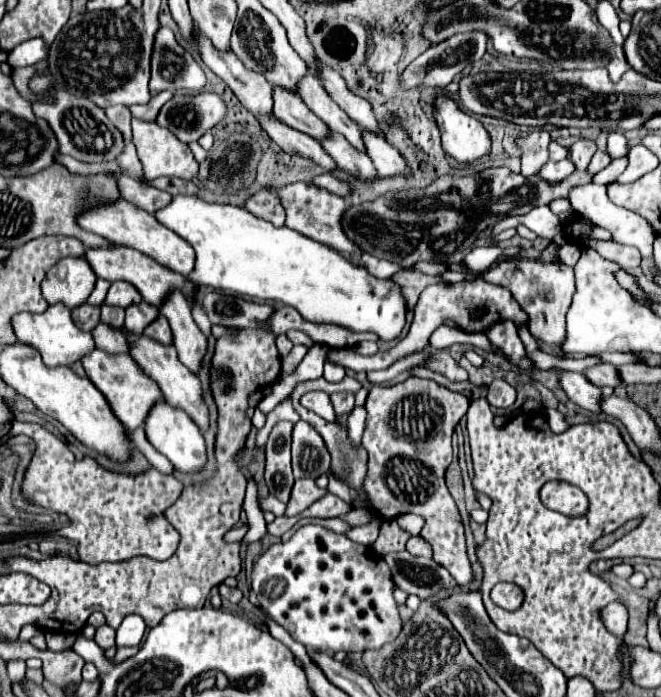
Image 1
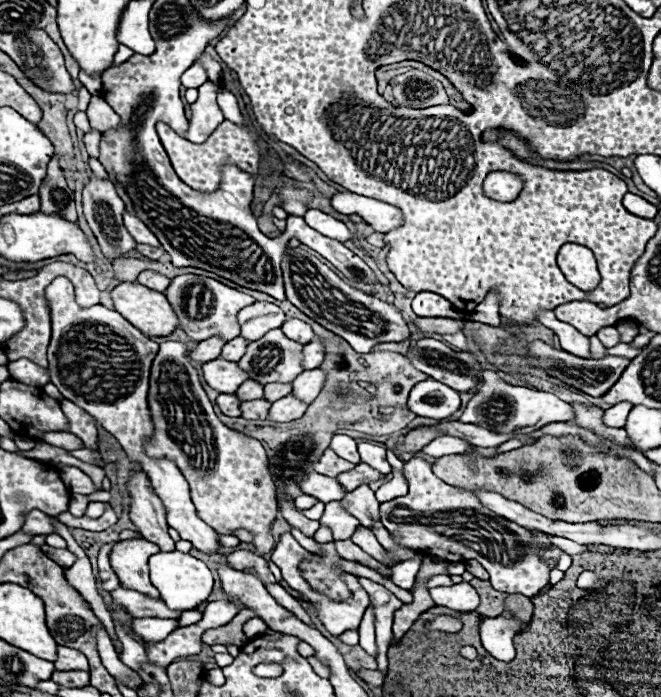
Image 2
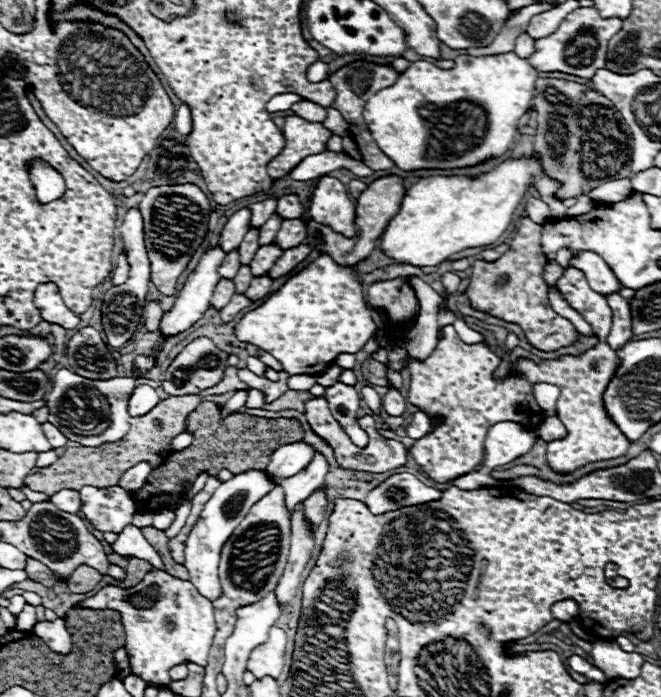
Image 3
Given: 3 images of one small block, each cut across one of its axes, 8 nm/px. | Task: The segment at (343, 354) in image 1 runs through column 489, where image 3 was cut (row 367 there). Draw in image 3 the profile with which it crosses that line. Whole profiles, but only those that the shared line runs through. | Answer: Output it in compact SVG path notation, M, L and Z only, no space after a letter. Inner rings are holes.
M320 256L292 276L262 306L246 312L234 326L238 340L270 352L290 376L316 376L324 372L338 354L356 354L378 332L380 328L366 306L358 276L352 274L352 268L338 266L330 256Z

